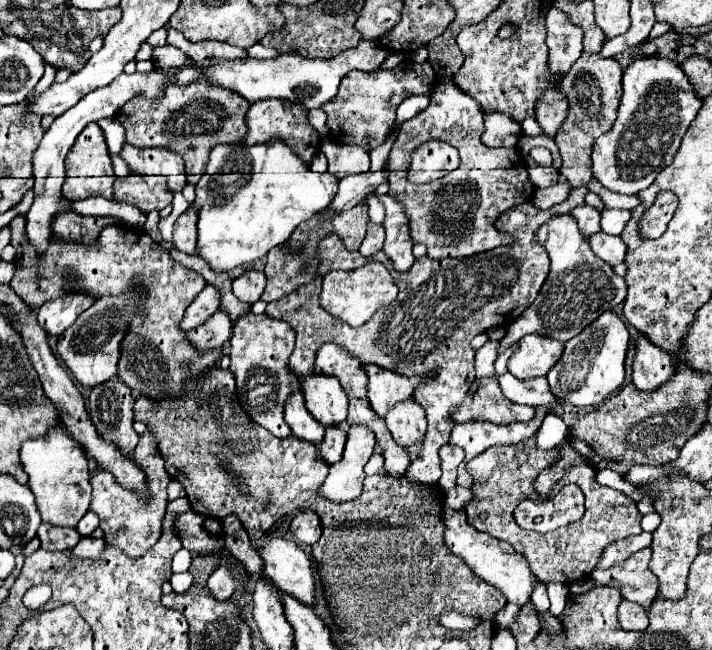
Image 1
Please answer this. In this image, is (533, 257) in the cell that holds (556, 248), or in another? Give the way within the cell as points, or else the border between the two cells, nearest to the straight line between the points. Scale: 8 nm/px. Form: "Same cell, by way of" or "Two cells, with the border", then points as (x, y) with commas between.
Two cells, with the border (535, 243), (543, 248)

